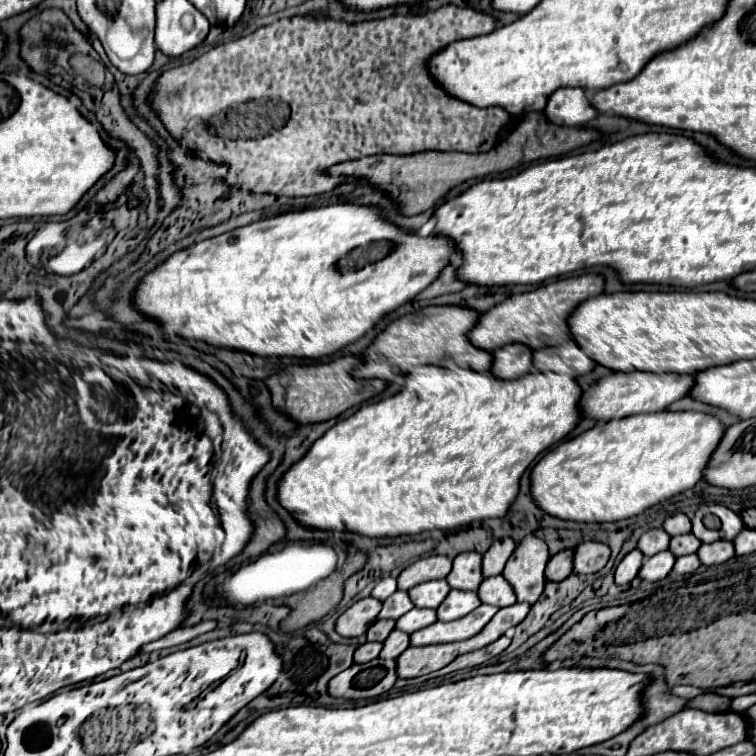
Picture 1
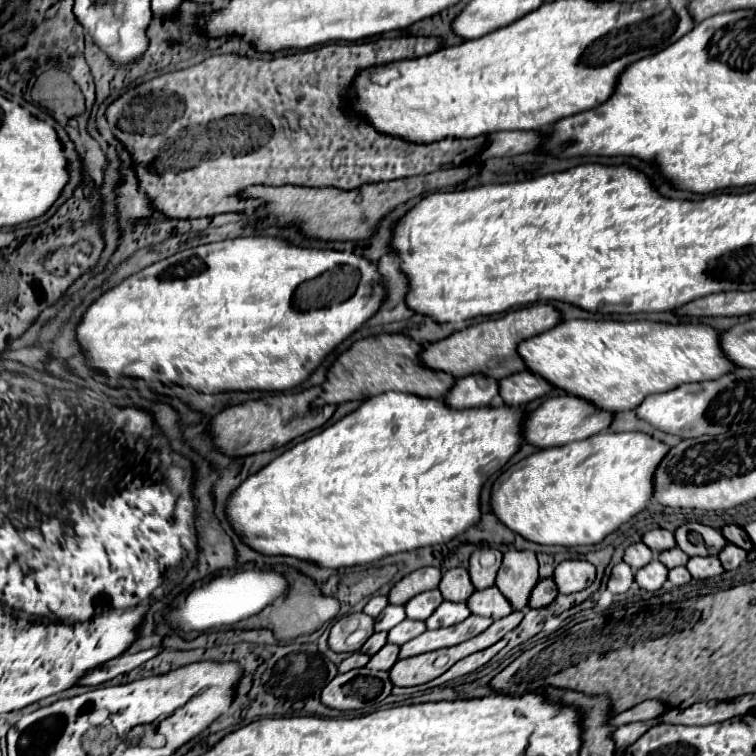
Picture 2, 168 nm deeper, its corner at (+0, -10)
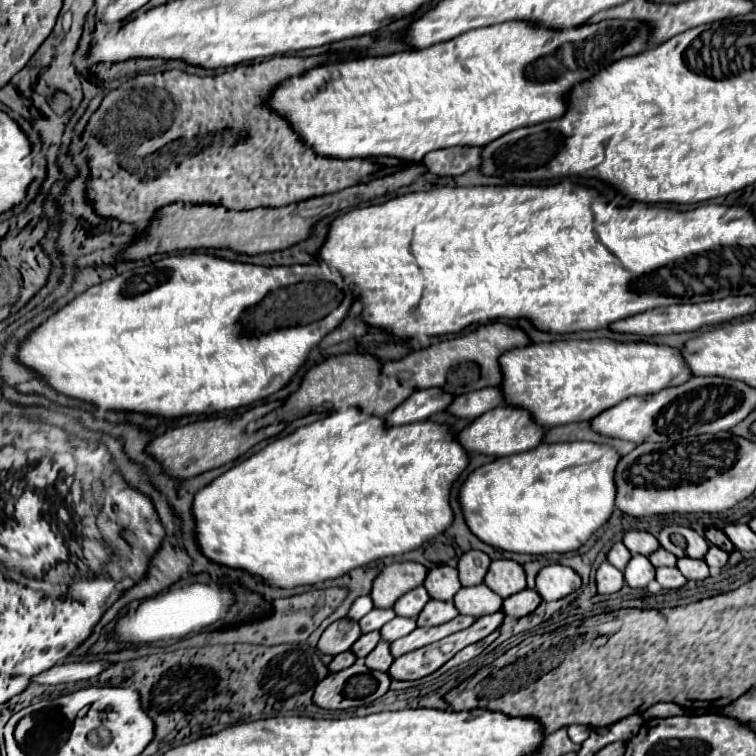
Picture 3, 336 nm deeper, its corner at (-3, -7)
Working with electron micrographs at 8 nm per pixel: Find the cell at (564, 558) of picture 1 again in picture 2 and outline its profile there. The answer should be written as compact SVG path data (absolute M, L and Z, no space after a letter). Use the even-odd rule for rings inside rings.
M547 577L547 579L541 579L537 585L535 585L535 591L531 593L531 607L545 607L549 605L555 597L557 597L557 585L553 581L553 577Z

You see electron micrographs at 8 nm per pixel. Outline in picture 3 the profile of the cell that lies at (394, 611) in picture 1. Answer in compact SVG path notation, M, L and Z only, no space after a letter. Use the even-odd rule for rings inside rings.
M388 608L388 610L370 610L364 618L360 618L358 620L358 624L360 624L360 630L362 630L362 634L368 634L368 632L374 632L374 630L380 630L382 628L382 624L386 624L386 622L390 622L392 618L394 618L396 614Z

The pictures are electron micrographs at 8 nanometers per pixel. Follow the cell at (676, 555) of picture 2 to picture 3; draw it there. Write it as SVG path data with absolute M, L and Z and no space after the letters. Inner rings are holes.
M658 548L656 552L652 552L652 554L648 556L648 560L650 560L650 564L654 564L656 568L658 568L658 566L674 566L674 564L676 564L676 556L672 556L670 552L666 552L664 548Z

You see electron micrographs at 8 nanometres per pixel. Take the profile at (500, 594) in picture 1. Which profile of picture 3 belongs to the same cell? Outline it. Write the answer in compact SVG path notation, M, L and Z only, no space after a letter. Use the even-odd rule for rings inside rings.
M484 584L472 588L460 588L458 594L452 598L452 604L460 614L468 614L474 618L498 612L502 608L502 598L490 592Z

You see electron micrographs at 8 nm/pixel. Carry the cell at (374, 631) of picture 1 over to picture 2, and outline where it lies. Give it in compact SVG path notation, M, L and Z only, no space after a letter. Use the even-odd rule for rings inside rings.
M373 633L373 635L365 641L365 645L361 647L361 651L367 653L367 655L375 655L385 643L387 643L387 633Z

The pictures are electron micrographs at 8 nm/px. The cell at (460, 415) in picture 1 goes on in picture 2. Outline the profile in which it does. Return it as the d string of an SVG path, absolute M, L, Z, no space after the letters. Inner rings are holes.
M391 391L379 397L367 399L357 411L343 417L341 421L325 427L321 433L309 437L307 441L297 443L289 451L285 451L281 457L273 459L267 467L263 467L259 473L251 475L241 483L241 487L231 495L229 499L229 519L237 533L245 535L245 541L267 555L291 555L297 559L311 559L323 567L351 567L361 563L371 563L377 559L383 559L387 555L395 555L401 551L421 549L429 545L449 543L459 533L467 531L469 527L477 525L481 519L481 489L485 483L499 475L505 465L511 461L511 457L519 451L521 445L525 445L525 421L529 419L529 411L523 405L499 405L499 407L475 407L475 409L453 409L445 403L443 397L439 399L425 399L413 393L403 391Z

